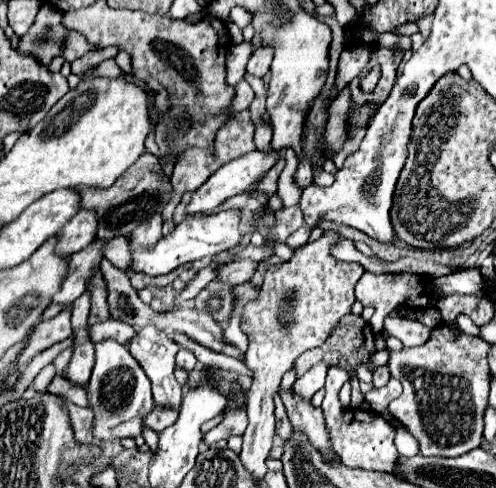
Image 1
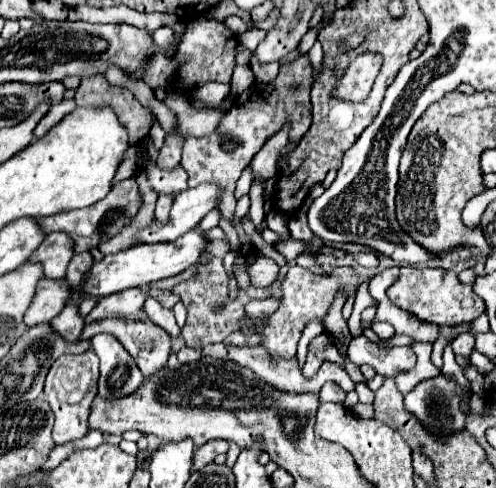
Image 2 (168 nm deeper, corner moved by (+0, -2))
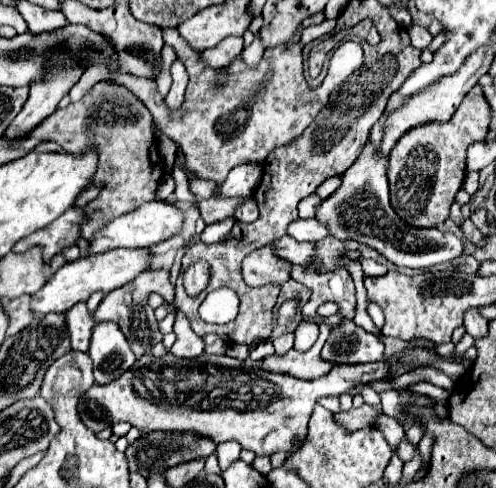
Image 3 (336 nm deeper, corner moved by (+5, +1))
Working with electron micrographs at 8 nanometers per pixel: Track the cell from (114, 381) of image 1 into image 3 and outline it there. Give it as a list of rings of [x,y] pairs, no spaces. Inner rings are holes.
[[[97,322],[91,336],[89,356],[93,360],[95,382],[109,384],[127,372],[137,360],[127,338],[115,322]]]

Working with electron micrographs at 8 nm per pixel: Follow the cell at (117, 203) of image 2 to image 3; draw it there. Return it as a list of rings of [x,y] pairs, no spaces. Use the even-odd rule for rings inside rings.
[[[69,208],[63,216],[59,216],[59,220],[51,222],[47,228],[33,232],[31,236],[19,240],[13,248],[15,254],[23,254],[33,246],[41,248],[43,254],[43,262],[49,264],[49,260],[61,252],[67,246],[73,246],[75,240],[79,238],[79,222],[85,218],[81,208]]]

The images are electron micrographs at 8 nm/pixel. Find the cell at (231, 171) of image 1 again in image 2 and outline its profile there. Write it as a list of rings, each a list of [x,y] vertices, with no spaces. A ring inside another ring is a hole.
[[[202,183],[200,187],[182,191],[170,209],[168,223],[152,221],[150,227],[138,233],[140,243],[160,243],[160,241],[174,241],[186,231],[194,229],[202,217],[216,209],[220,203],[224,189],[218,183]]]

